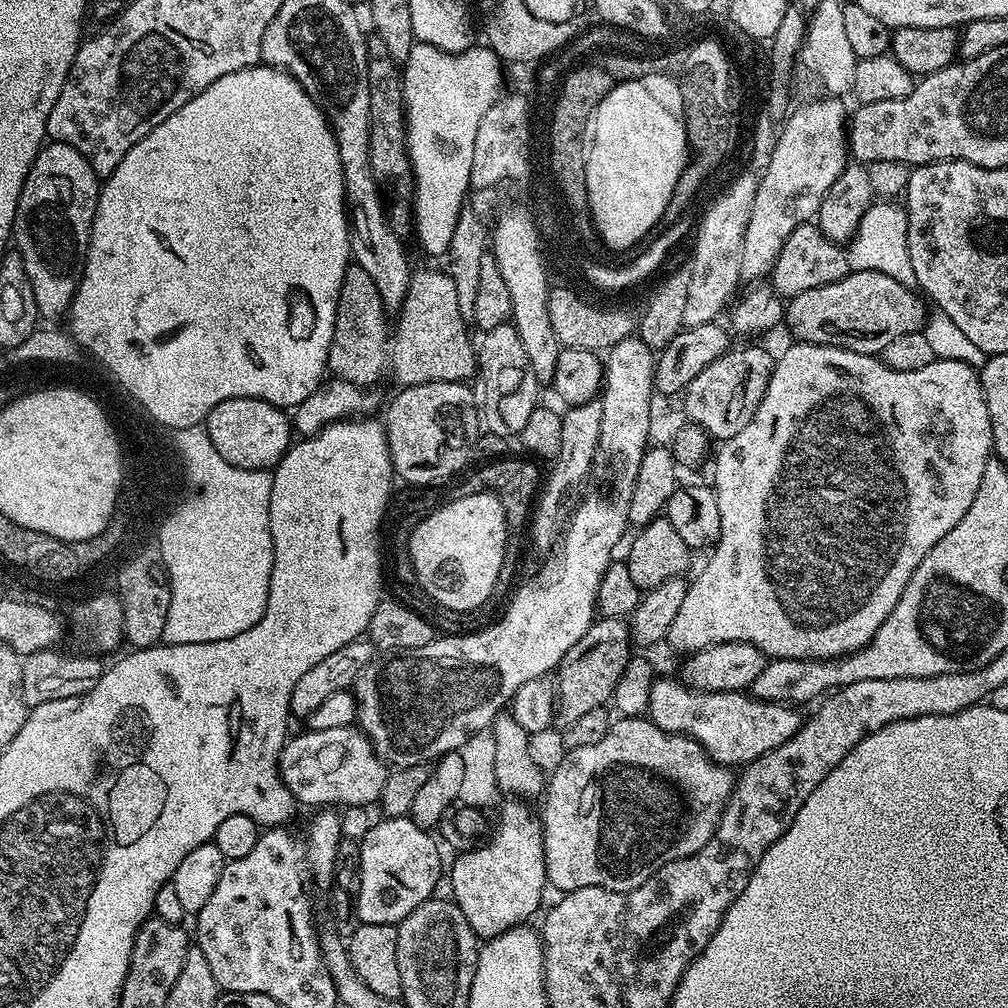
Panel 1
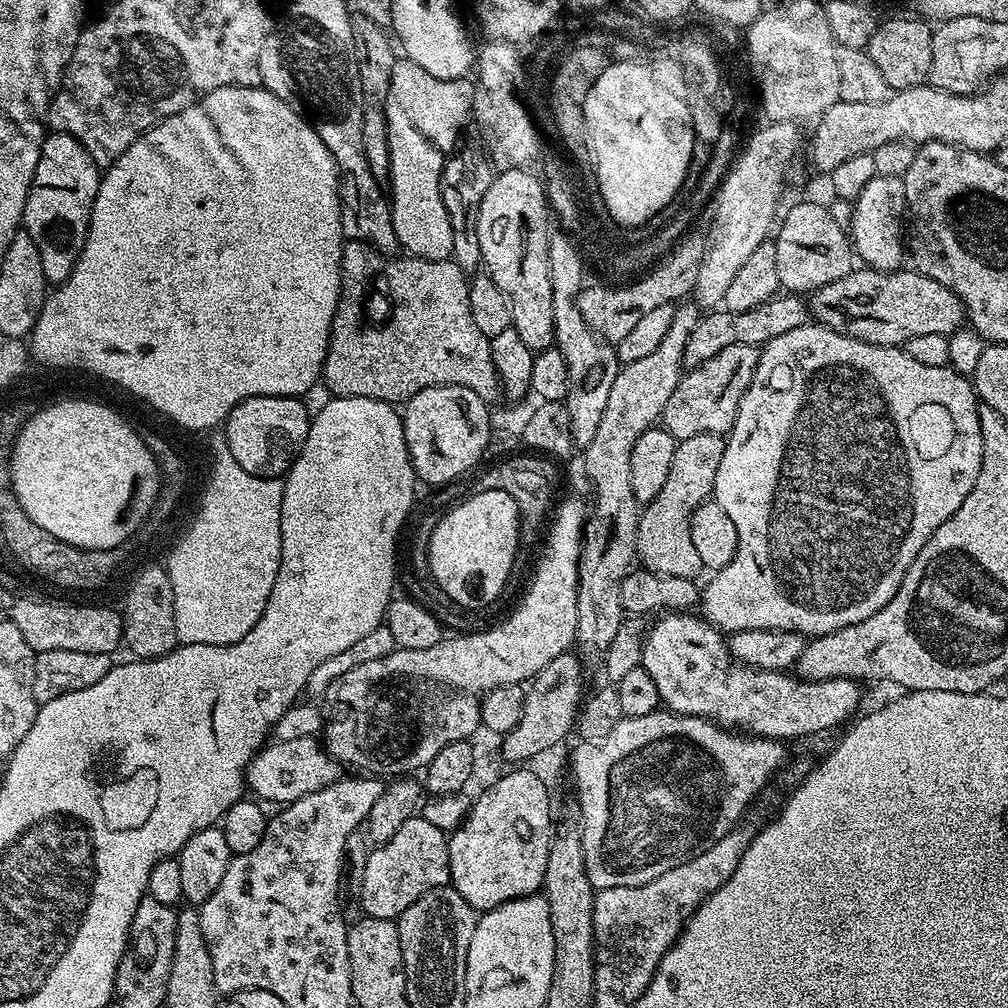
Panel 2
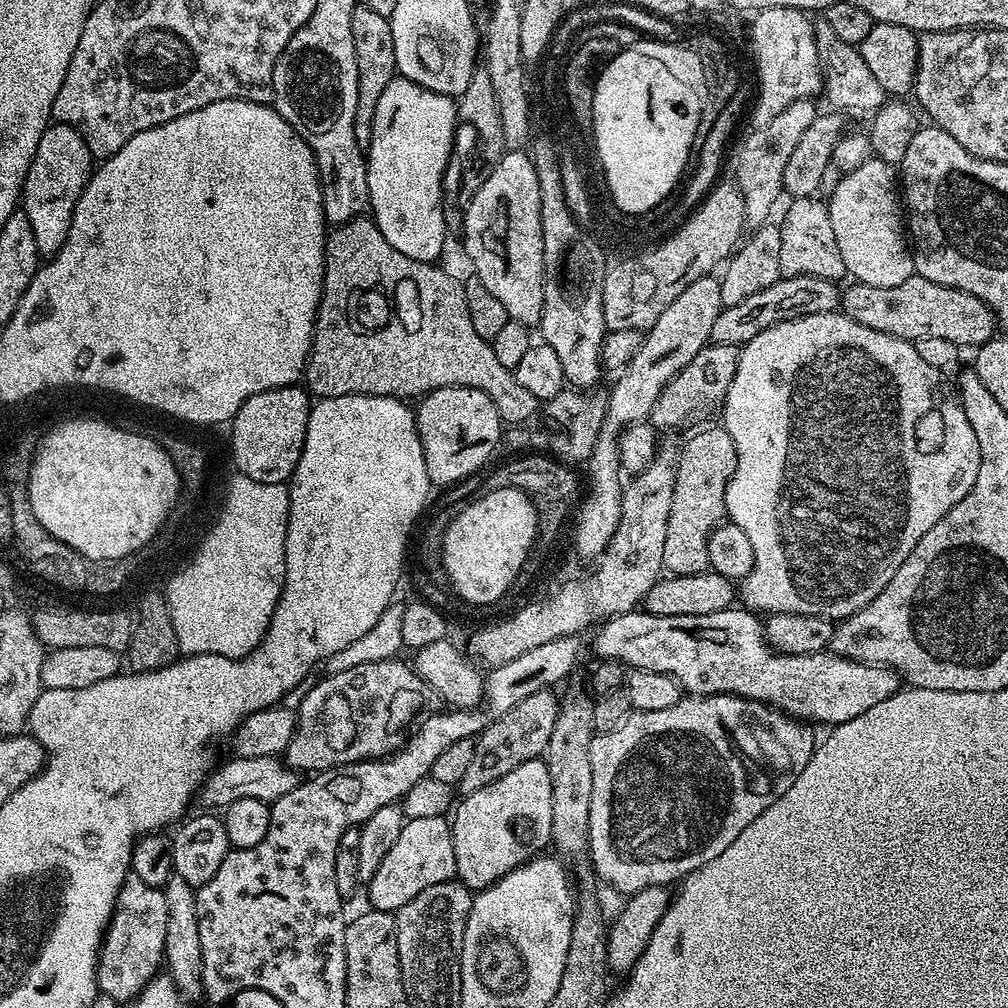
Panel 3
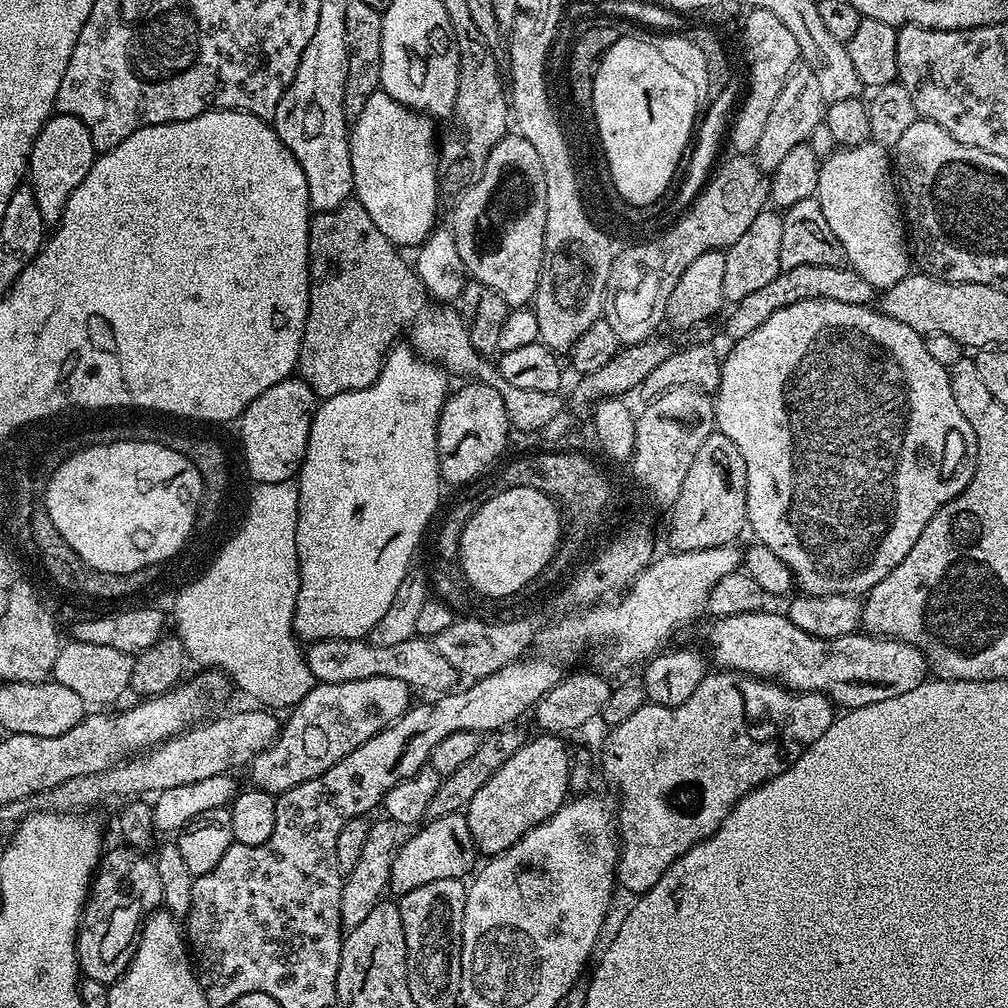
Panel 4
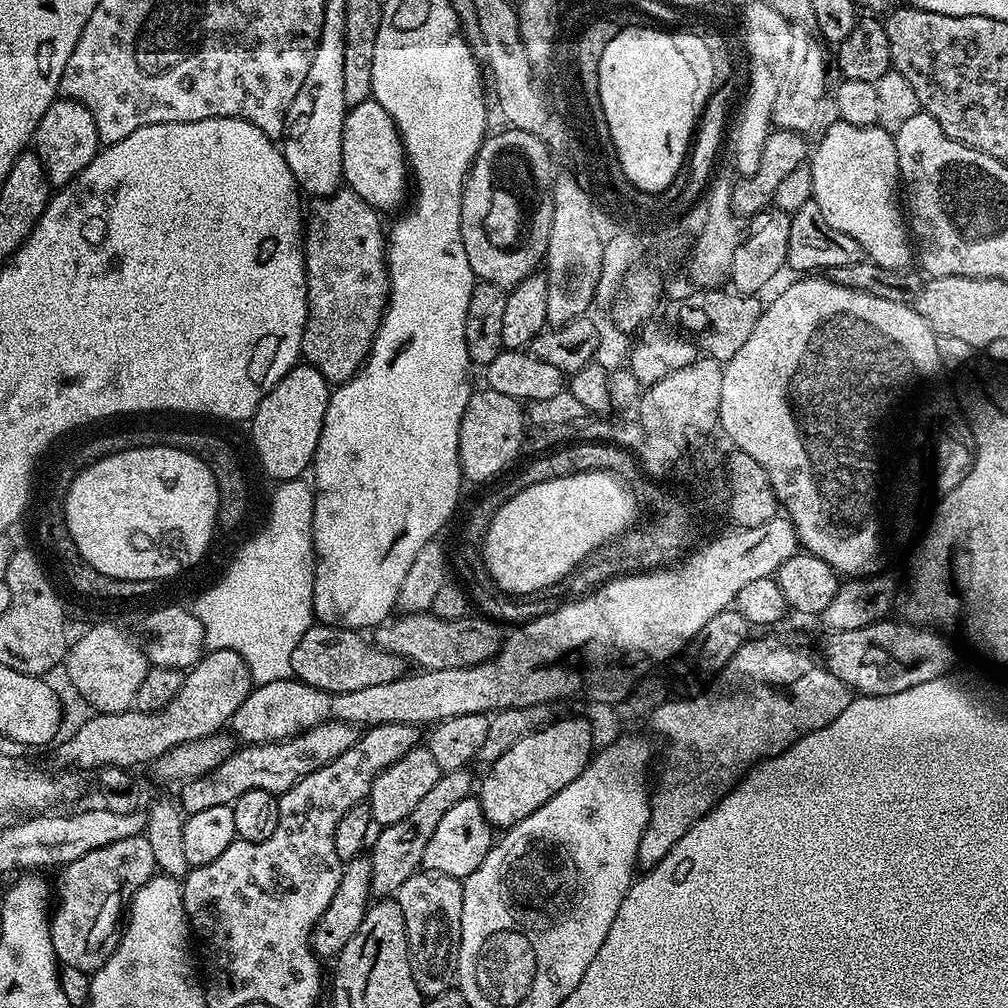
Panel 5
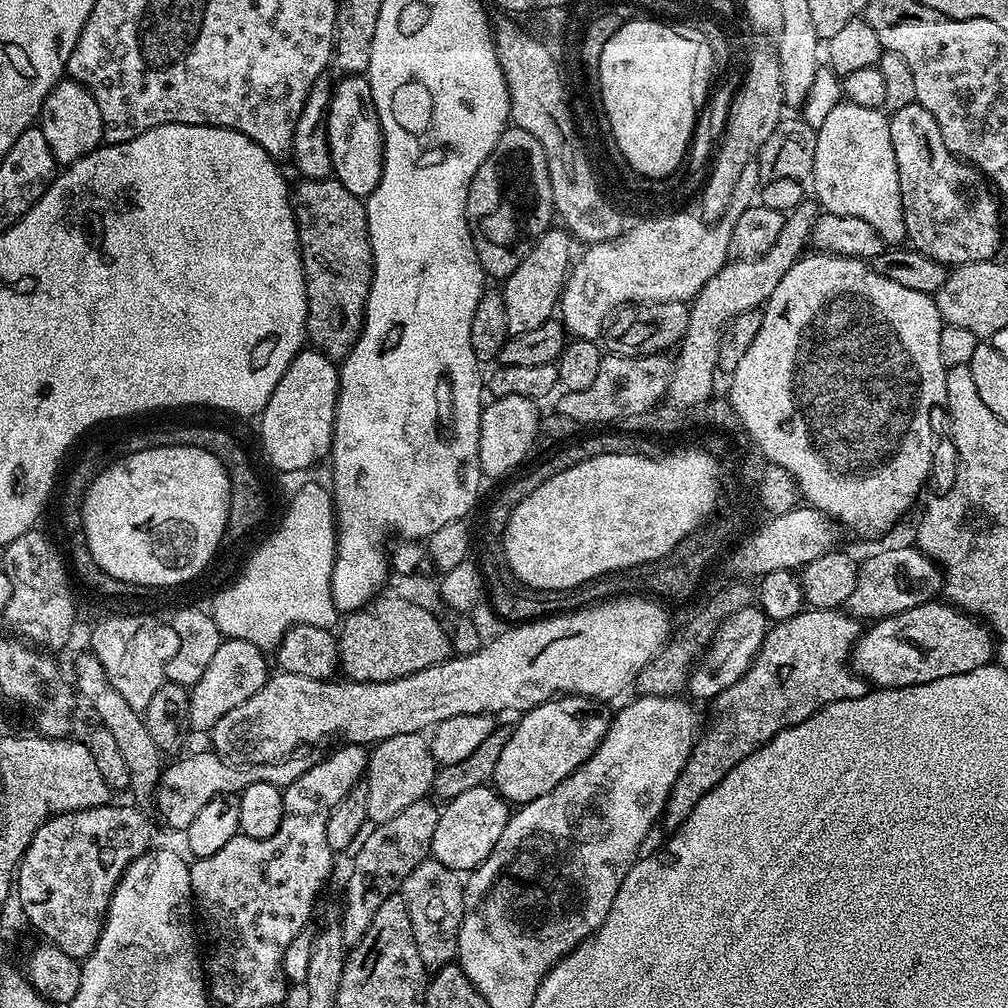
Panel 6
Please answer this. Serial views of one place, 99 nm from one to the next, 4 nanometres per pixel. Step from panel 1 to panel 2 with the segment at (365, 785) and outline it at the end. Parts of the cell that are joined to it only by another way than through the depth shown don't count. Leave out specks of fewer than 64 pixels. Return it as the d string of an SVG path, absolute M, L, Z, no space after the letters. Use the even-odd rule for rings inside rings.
M307 736L293 738L291 742L276 740L261 748L247 766L246 788L257 801L269 800L275 806L283 806L330 786L341 776L339 762L322 747L319 739Z

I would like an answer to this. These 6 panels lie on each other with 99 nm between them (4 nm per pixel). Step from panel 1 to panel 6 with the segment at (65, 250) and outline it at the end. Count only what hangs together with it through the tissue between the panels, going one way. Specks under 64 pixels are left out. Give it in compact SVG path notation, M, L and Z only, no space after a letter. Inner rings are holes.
M71 78L61 79L53 86L50 94L40 107L38 126L46 136L46 143L54 154L57 165L67 166L86 154L96 151L104 140L102 114L98 111L98 102L78 81Z

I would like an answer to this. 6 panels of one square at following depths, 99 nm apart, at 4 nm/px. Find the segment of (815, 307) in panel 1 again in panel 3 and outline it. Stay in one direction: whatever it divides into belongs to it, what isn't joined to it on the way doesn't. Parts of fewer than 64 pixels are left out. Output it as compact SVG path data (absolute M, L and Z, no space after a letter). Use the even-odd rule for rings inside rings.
M913 275L902 285L890 289L857 282L850 284L840 297L844 315L870 326L872 330L882 330L903 340L915 342L922 338L946 338L961 346L979 346L993 339L998 328L996 316L985 300L921 276Z

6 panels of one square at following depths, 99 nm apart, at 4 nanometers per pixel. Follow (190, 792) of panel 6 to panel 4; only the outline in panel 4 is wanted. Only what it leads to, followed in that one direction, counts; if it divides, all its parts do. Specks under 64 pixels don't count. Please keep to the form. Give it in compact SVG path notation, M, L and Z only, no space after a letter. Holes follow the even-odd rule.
M358 678L354 682L317 683L315 688L287 713L280 737L262 754L252 759L251 783L264 792L279 794L310 778L318 778L330 770L346 754L358 750L362 742L374 738L390 726L402 713L408 711L410 689L398 678Z

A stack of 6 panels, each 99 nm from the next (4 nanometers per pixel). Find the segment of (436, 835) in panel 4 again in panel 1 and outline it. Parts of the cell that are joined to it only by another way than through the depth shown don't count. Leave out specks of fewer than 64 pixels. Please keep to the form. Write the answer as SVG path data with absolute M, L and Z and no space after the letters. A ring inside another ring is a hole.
M408 816L380 818L359 845L362 886L354 897L359 923L397 925L410 910L433 899L440 880L441 845L429 829L419 828Z

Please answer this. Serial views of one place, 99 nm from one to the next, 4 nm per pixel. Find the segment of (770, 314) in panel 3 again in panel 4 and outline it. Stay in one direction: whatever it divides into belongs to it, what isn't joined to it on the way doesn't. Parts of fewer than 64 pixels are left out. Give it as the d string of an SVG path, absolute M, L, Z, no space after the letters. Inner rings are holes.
M794 266L783 269L774 282L762 286L762 290L754 290L754 294L746 294L746 298L735 301L724 328L728 331L729 341L735 342L746 338L746 334L754 334L770 314L803 300L837 300L850 302L850 306L862 306L871 305L877 296L878 289L851 266Z

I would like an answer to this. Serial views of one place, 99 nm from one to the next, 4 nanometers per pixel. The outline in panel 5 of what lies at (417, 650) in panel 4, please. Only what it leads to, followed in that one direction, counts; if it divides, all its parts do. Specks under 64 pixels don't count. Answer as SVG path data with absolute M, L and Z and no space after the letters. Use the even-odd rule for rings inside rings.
M313 623L312 628L302 634L302 642L294 646L292 676L323 692L353 692L366 690L366 686L382 686L405 675L405 661L399 656L381 651L369 641L367 644L360 636L363 635L359 631L350 628Z

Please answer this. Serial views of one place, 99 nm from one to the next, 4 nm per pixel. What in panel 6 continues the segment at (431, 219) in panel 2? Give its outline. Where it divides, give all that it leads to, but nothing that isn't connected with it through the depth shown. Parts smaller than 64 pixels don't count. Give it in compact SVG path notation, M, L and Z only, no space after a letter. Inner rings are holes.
M367 75L344 76L335 81L328 107L328 145L332 176L350 194L367 198L375 190L384 169L384 135L370 94Z

